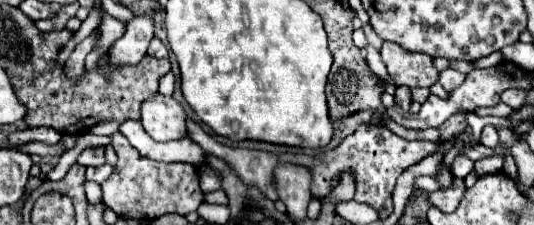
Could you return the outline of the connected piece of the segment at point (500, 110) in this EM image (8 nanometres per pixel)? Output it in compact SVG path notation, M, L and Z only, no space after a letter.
M500 102L498 105L495 107L481 107L475 110L475 113L478 116L487 116L487 115L492 115L492 116L497 116L497 117L510 117L512 113L514 113L514 109L512 107L504 104L503 102Z

